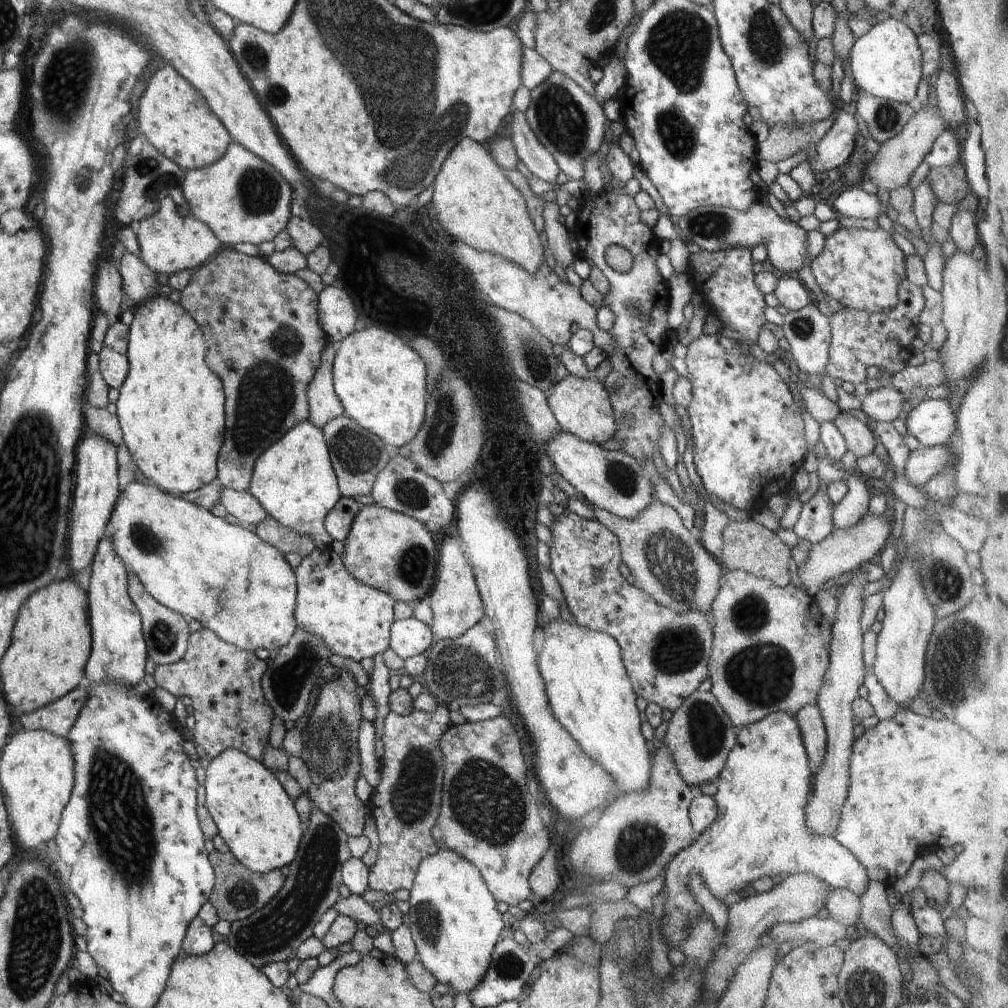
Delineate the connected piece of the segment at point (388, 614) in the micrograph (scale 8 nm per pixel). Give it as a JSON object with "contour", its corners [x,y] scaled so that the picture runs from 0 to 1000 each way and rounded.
{"contour":[[[328,543],[310,547],[292,564],[295,598],[292,613],[296,622],[317,632],[329,649],[345,651],[353,657],[387,644],[388,621],[392,616],[392,595],[351,573],[340,561],[339,553]]]}

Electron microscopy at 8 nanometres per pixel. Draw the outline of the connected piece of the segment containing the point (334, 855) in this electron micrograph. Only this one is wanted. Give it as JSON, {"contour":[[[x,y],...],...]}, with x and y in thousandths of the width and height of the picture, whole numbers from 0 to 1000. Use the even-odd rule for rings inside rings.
{"contour":[[[312,801],[278,885],[250,909],[229,916],[228,927],[221,932],[257,961],[268,955],[286,954],[300,935],[311,928],[313,916],[337,890],[338,861],[348,850],[345,830],[331,813]]]}

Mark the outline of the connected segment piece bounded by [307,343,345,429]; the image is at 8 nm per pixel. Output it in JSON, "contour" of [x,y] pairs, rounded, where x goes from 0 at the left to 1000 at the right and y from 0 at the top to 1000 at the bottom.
{"contour":[[[324,340],[318,351],[318,362],[305,385],[307,418],[316,426],[342,411],[330,386],[330,357],[336,343],[337,340]]]}

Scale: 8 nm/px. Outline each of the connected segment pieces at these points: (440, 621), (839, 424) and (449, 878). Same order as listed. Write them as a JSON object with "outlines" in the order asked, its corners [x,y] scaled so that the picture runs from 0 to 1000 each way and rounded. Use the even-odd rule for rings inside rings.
{"outlines":[[[[440,534],[440,538],[435,542],[436,558],[432,578],[425,594],[430,607],[428,621],[431,636],[435,634],[451,634],[458,631],[466,622],[476,618],[476,613],[481,609],[481,603],[469,570],[467,562],[460,555],[456,536]]],[[[834,408],[826,420],[837,434],[841,446],[847,452],[851,454],[853,452],[861,452],[867,448],[870,434],[852,410]]],[[[436,843],[432,848],[421,850],[416,855],[409,881],[406,883],[407,923],[414,951],[434,972],[446,978],[450,988],[460,984],[465,986],[476,976],[488,952],[488,943],[497,931],[500,921],[498,908],[492,900],[492,892],[484,883],[475,863],[449,843]]]]}

